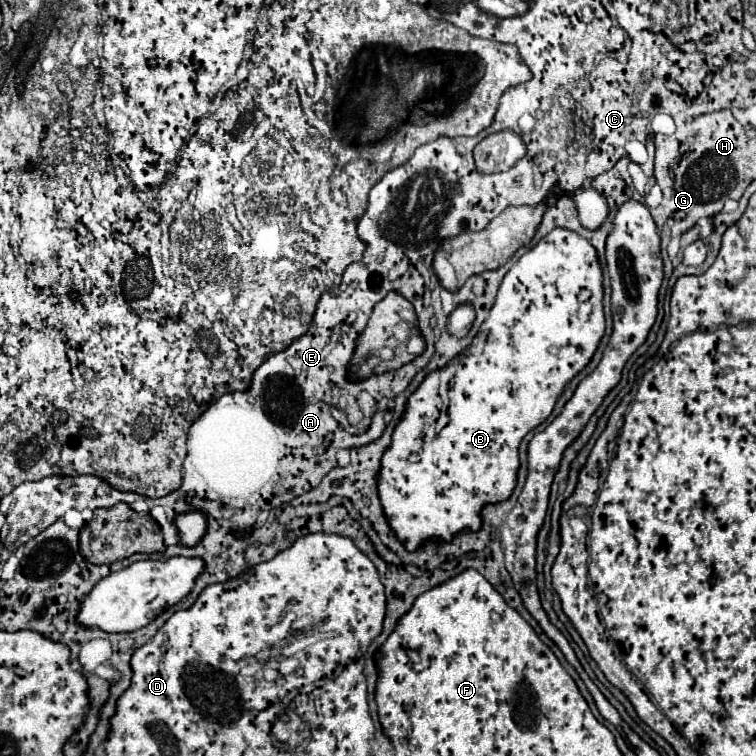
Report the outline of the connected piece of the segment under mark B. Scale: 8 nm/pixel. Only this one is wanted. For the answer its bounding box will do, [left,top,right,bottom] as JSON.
[377,227,605,551]

